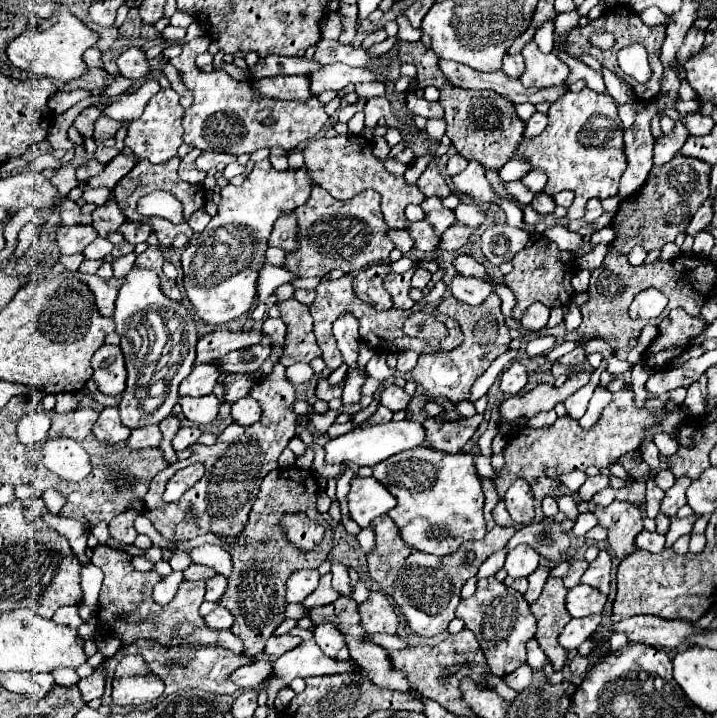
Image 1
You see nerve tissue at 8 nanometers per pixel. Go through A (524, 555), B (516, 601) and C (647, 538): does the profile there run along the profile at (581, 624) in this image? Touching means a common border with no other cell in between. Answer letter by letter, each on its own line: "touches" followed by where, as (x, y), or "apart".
A: apart
B: apart
C: apart

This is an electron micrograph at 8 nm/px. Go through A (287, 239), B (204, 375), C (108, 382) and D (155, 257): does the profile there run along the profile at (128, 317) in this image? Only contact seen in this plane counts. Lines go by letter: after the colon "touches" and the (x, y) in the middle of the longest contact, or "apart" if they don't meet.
A: apart
B: touches (182, 380)
C: touches (125, 369)
D: touches (148, 270)

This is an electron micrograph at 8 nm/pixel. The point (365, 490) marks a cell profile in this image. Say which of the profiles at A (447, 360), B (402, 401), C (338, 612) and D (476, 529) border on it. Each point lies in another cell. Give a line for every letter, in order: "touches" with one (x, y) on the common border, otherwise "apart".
A: apart
B: apart
C: apart
D: touches (389, 490)

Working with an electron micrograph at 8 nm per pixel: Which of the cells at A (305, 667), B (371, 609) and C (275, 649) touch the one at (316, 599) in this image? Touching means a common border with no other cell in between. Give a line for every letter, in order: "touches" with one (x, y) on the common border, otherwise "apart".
A: apart
B: apart
C: apart

